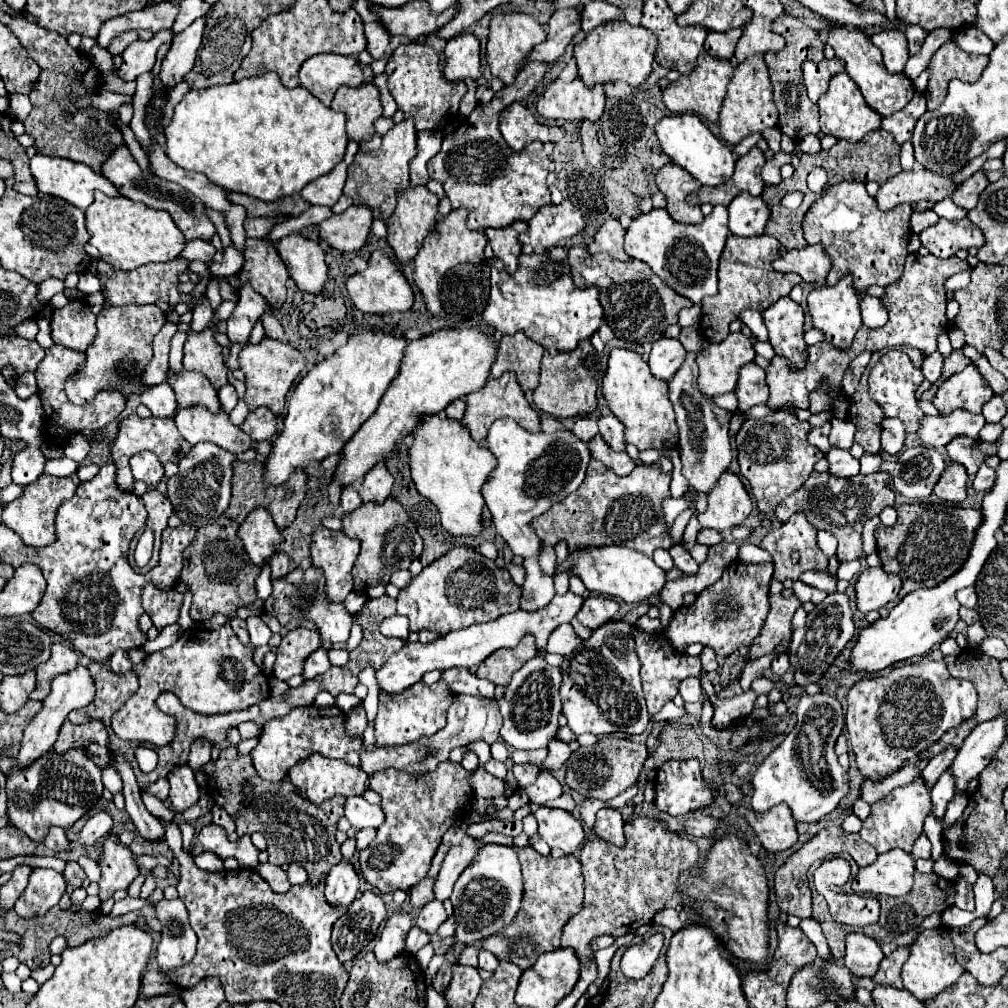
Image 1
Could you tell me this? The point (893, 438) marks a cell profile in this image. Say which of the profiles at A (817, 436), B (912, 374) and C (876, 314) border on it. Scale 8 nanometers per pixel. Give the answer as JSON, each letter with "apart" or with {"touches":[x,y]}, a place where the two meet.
{"A":"apart","B":{"touches":[899,419]},"C":"apart"}

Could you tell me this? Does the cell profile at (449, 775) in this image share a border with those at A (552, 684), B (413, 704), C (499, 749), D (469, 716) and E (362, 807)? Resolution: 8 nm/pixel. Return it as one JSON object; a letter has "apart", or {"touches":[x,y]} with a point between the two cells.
{"A":"apart","B":"apart","C":"apart","D":{"touches":[409,771]},"E":{"touches":[384,816]}}

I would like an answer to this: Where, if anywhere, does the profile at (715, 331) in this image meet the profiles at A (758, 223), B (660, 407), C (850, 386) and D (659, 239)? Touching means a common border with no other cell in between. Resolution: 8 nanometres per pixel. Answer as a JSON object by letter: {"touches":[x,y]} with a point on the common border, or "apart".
{"A":{"touches":[746,237]},"B":"apart","C":"apart","D":{"touches":[717,271]}}

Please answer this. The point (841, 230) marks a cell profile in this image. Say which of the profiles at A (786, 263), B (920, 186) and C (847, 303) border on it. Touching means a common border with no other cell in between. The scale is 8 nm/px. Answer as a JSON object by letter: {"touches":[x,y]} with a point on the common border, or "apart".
{"A":{"touches":[828,255]},"B":{"touches":[892,208]},"C":{"touches":[843,277]}}

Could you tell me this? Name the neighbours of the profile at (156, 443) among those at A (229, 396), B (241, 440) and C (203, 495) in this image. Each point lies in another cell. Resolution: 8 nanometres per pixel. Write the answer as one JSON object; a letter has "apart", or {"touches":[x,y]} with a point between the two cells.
{"A":"apart","B":{"touches":[180,432]},"C":{"touches":[186,454]}}

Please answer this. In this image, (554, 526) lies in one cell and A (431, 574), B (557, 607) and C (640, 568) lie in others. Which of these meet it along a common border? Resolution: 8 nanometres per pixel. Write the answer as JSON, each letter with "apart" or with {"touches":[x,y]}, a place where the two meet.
{"A":"apart","B":"apart","C":{"touches":[611,545]}}

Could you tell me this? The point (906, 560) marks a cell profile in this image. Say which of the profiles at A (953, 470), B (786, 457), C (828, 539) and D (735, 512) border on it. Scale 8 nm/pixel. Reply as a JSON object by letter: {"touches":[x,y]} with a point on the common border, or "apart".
{"A":{"touches":[946,502]},"B":"apart","C":"apart","D":"apart"}

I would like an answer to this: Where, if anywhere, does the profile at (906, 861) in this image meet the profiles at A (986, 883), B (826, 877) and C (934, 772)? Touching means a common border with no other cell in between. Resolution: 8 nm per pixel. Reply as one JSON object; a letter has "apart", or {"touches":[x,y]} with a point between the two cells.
{"A":"apart","B":{"touches":[861,893]},"C":"apart"}

